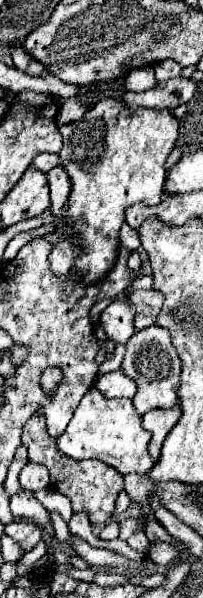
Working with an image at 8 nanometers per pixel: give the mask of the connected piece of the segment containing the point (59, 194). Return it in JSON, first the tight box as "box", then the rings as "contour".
{"box":[46,167,70,213],"contour":[[[52,167],[46,173],[46,177],[48,177],[48,187],[50,187],[50,199],[52,199],[50,211],[60,213],[60,207],[66,203],[68,193],[70,193],[68,175],[66,175],[66,171],[62,167]]]}

